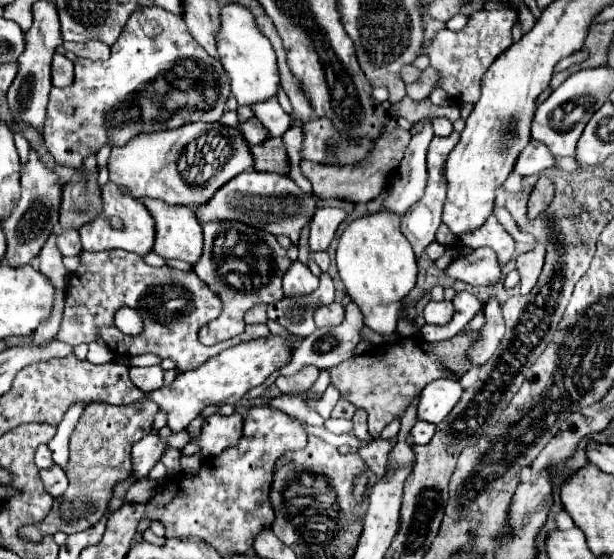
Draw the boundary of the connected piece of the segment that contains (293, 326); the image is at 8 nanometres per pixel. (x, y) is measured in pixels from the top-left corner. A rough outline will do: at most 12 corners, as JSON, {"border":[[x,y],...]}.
{"border":[[329,273],[309,297],[283,297],[267,317],[297,335],[315,331],[313,313],[335,297]]}

